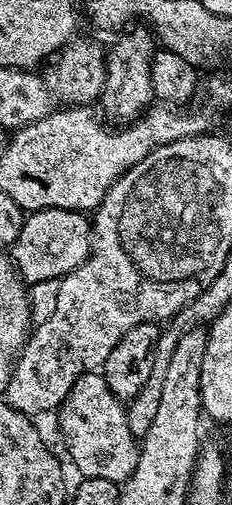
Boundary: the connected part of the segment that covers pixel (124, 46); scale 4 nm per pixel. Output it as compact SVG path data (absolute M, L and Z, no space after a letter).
M144 23L134 24L132 27L126 28L124 31L116 34L117 42L113 46L108 46L107 58L105 62L105 86L101 89L99 98L100 112L103 114L106 122L112 123L117 127L124 127L133 124L141 118L141 114L154 104L153 84L151 83L151 75L155 58L153 58L153 45L155 49L155 38L153 30Z

